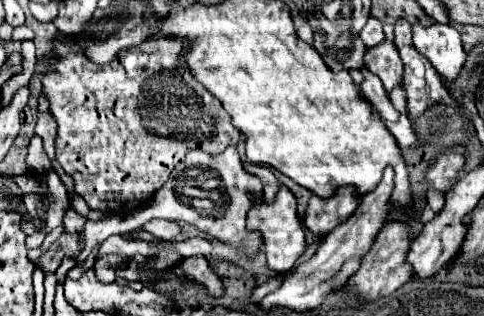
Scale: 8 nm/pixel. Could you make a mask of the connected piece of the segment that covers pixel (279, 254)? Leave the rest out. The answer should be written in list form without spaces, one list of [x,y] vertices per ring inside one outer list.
[[[278,185],[278,191],[272,201],[266,201],[262,195],[262,205],[258,209],[250,209],[248,213],[248,229],[258,231],[264,239],[264,253],[268,259],[268,269],[274,273],[286,273],[294,267],[298,257],[304,255],[306,251],[306,239],[304,239],[304,229],[298,219],[296,211],[296,197],[290,193],[288,187]]]

